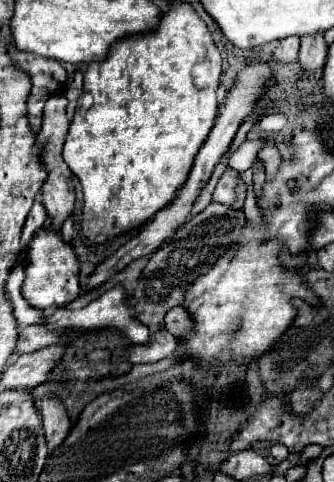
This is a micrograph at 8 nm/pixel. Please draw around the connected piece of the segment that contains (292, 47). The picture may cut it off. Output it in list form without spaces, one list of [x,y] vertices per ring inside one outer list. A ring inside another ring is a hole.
[[[286,37],[278,43],[278,47],[274,51],[274,61],[282,61],[282,63],[296,61],[298,49],[300,49],[300,39],[298,37]]]

